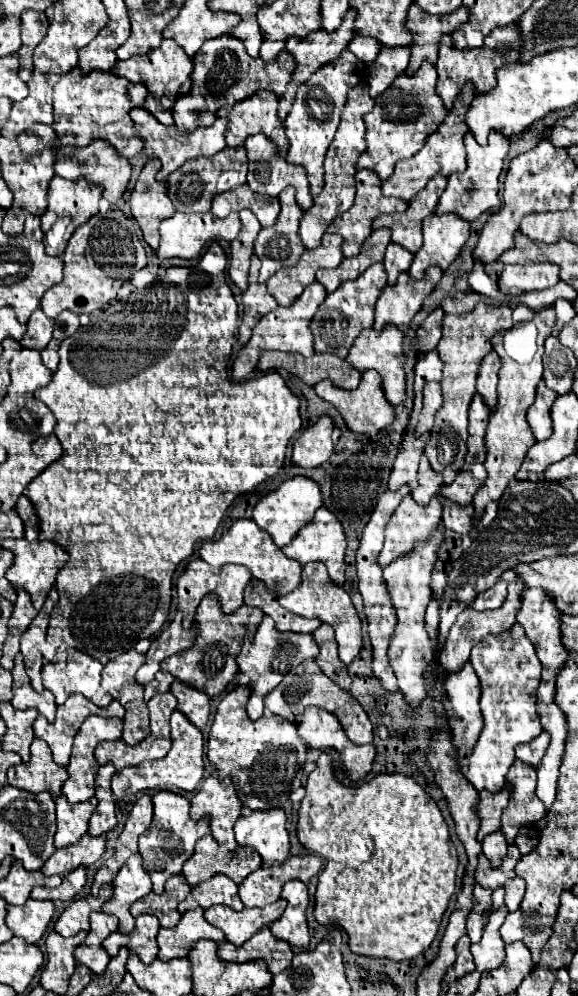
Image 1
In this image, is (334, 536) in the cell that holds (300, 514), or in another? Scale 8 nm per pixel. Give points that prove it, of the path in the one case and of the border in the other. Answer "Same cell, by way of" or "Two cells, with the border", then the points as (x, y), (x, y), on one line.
Two cells, with the border (283, 549), (293, 541), (299, 530), (304, 528), (304, 525), (311, 522), (319, 508), (322, 508), (324, 505)

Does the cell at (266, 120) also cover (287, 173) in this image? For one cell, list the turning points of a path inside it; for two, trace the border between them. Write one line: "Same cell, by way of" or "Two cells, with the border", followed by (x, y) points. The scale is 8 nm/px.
Two cells, with the border (245, 142), (254, 133), (263, 133), (265, 136), (268, 136), (268, 139), (272, 140), (272, 143), (276, 144), (279, 154), (286, 159)

